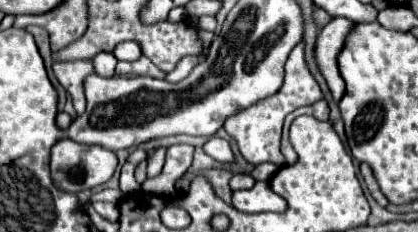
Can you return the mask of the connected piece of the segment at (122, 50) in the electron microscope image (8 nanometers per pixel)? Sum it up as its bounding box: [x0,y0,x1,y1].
[113,41,142,62]

